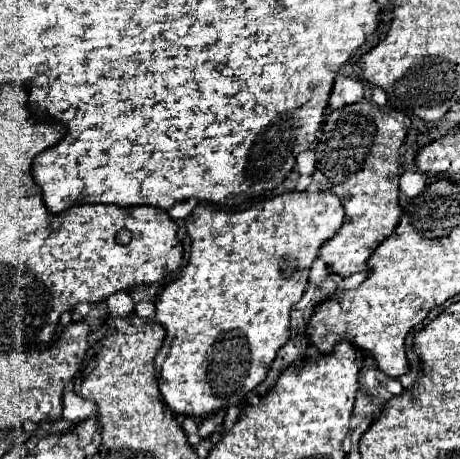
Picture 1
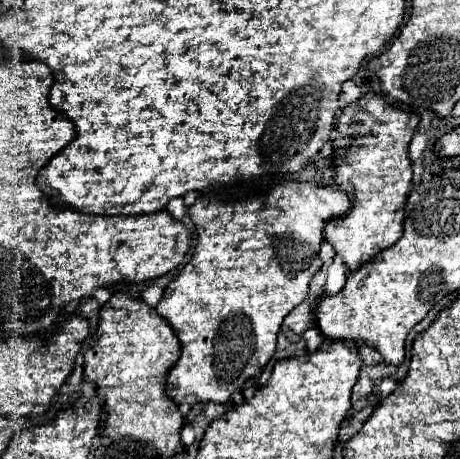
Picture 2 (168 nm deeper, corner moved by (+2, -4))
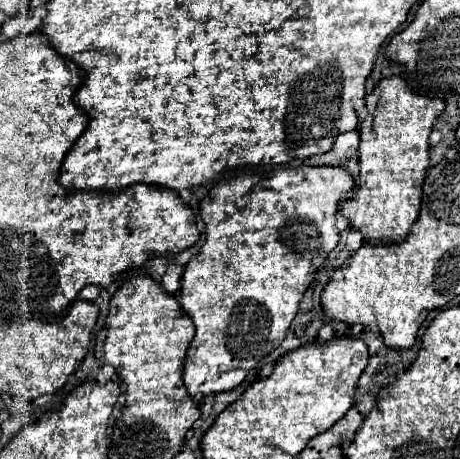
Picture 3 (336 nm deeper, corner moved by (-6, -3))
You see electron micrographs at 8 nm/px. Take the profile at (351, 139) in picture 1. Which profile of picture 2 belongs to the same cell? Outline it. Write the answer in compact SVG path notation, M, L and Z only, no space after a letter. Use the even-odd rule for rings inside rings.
M362 94L346 106L334 130L334 182L350 196L350 210L342 220L330 220L324 236L334 244L350 270L368 262L382 248L402 238L404 208L412 184L408 146L420 122L418 114L394 108L380 94Z

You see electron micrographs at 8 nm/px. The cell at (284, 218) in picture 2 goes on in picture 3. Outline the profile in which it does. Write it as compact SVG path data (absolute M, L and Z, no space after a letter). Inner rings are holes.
M280 167L280 169L272 171L268 177L262 177L262 179L256 179L256 173L244 173L240 177L222 179L200 201L200 215L202 215L202 221L206 225L206 243L200 247L198 255L194 255L190 259L190 263L186 265L182 281L180 281L180 289L174 293L176 301L180 303L184 313L194 321L194 327L196 327L196 335L190 343L190 349L188 349L188 355L186 355L186 365L184 365L184 385L186 385L192 399L232 391L234 387L238 387L246 379L250 369L254 369L270 351L274 351L282 343L282 339L288 333L288 327L290 327L292 319L298 313L298 305L300 305L306 289L310 287L310 283L314 279L314 273L322 267L328 253L340 241L340 235L338 235L338 229L336 229L336 213L338 213L340 203L350 199L352 193L354 193L354 181L352 181L350 173L340 169L340 167L286 167L286 169Z

